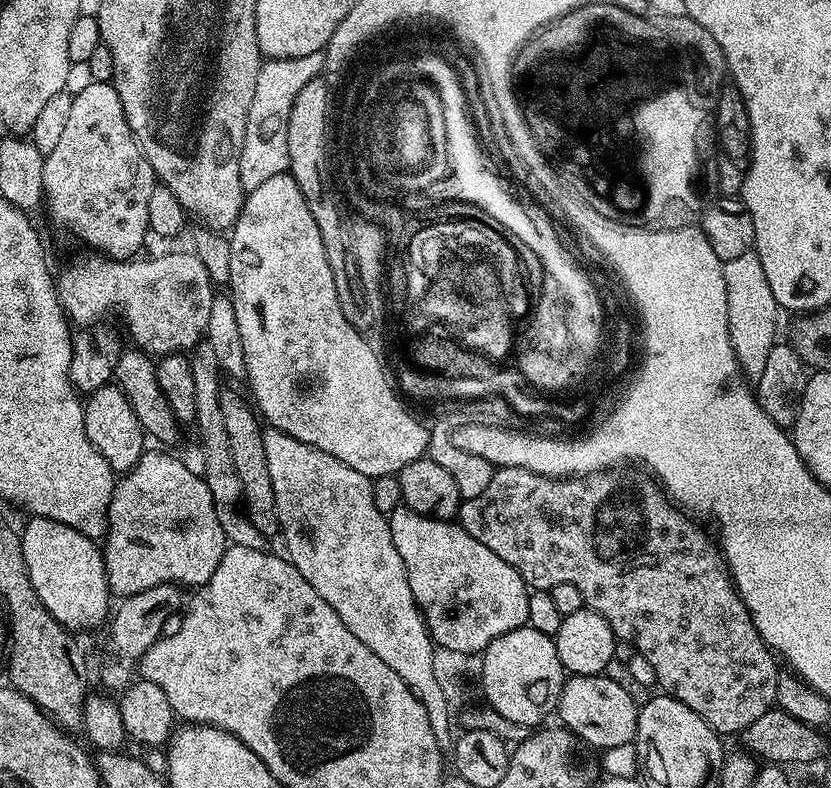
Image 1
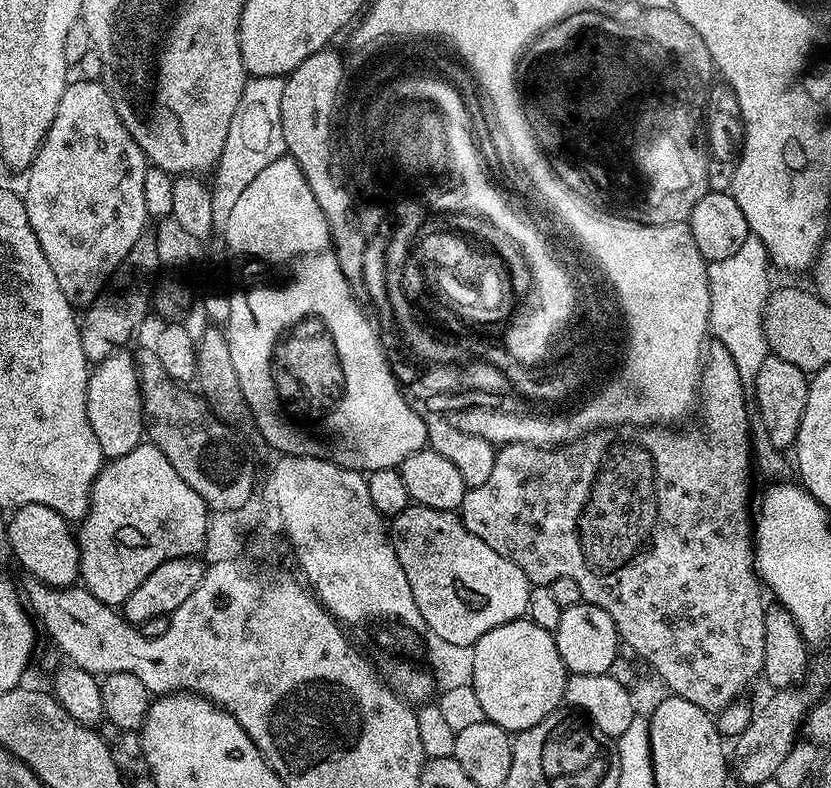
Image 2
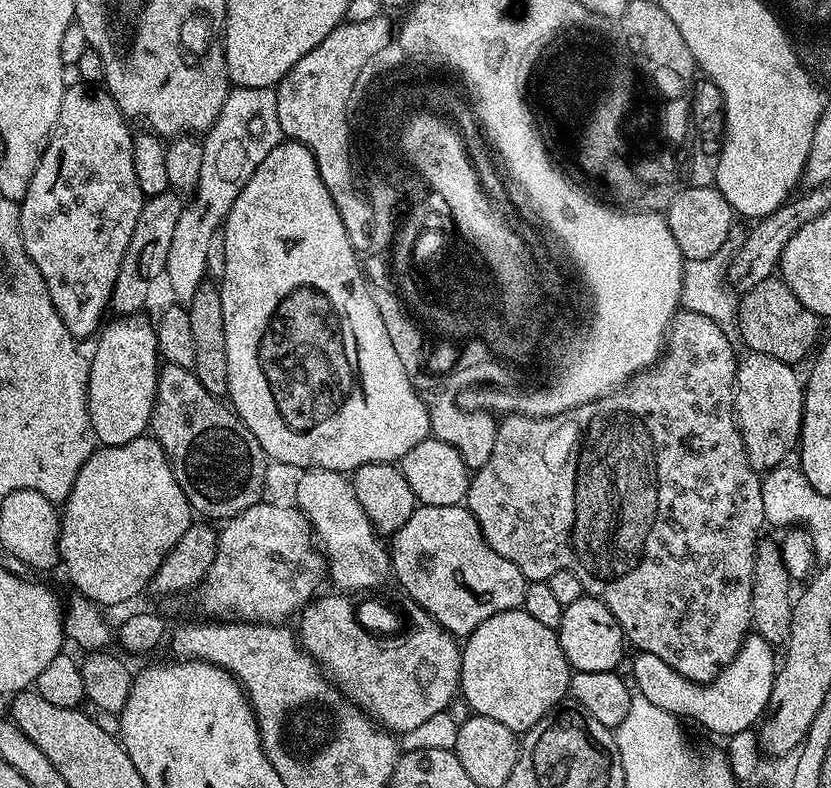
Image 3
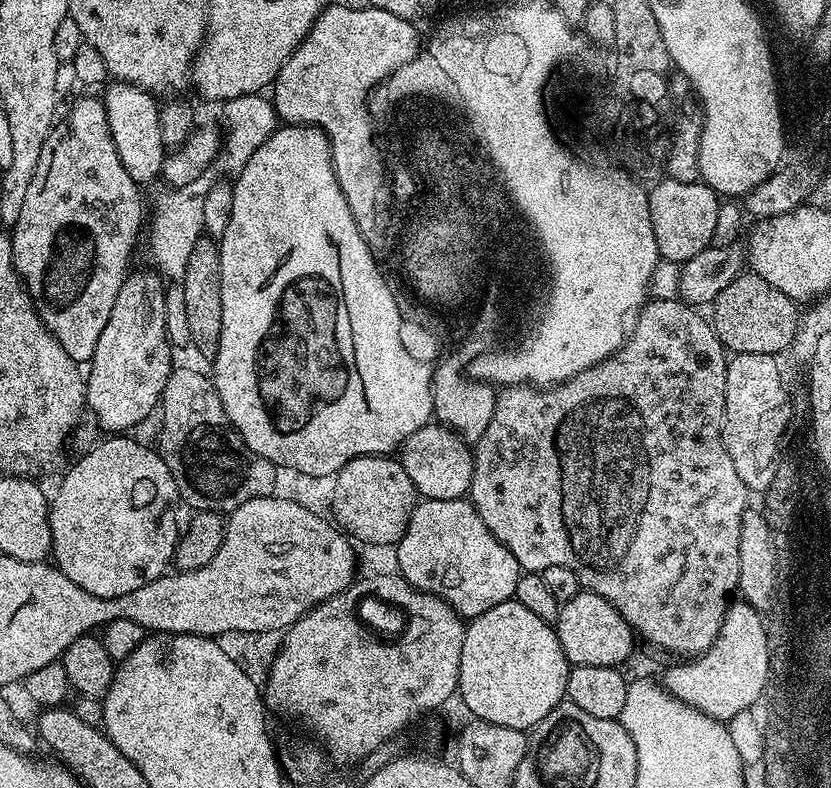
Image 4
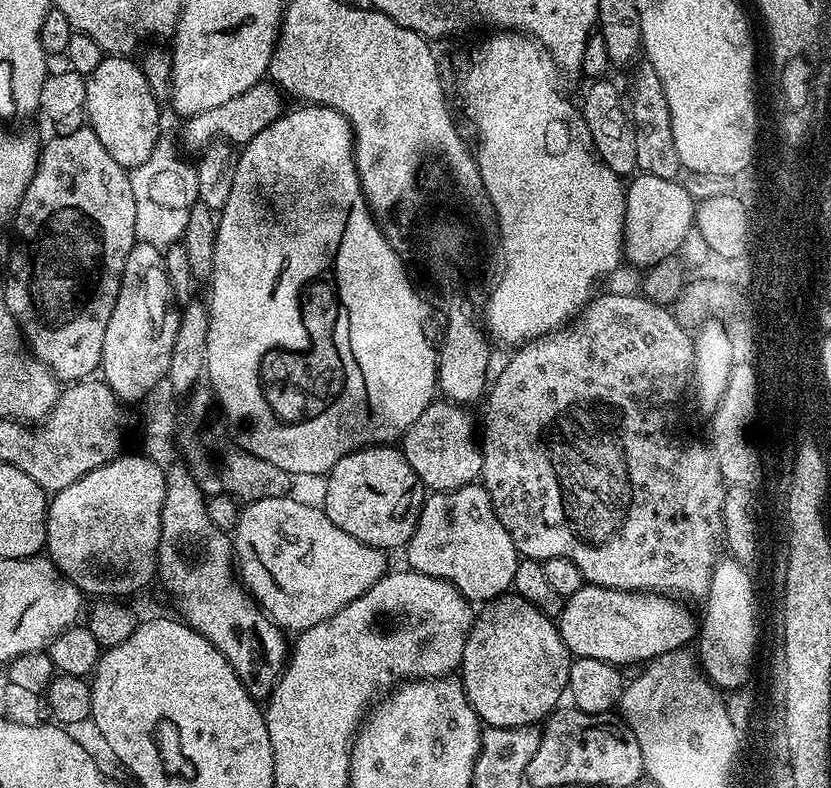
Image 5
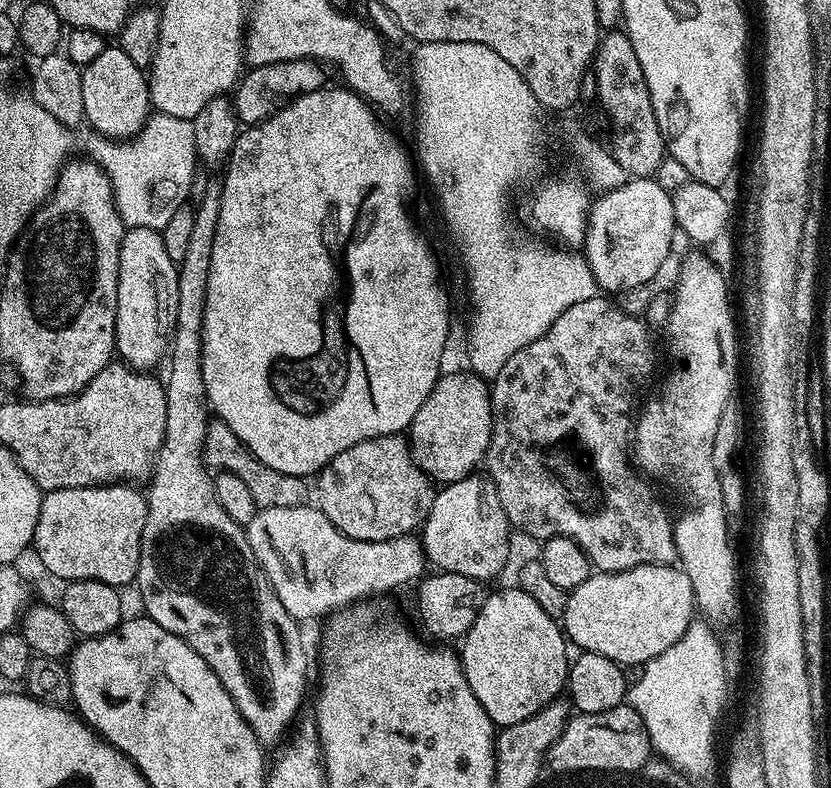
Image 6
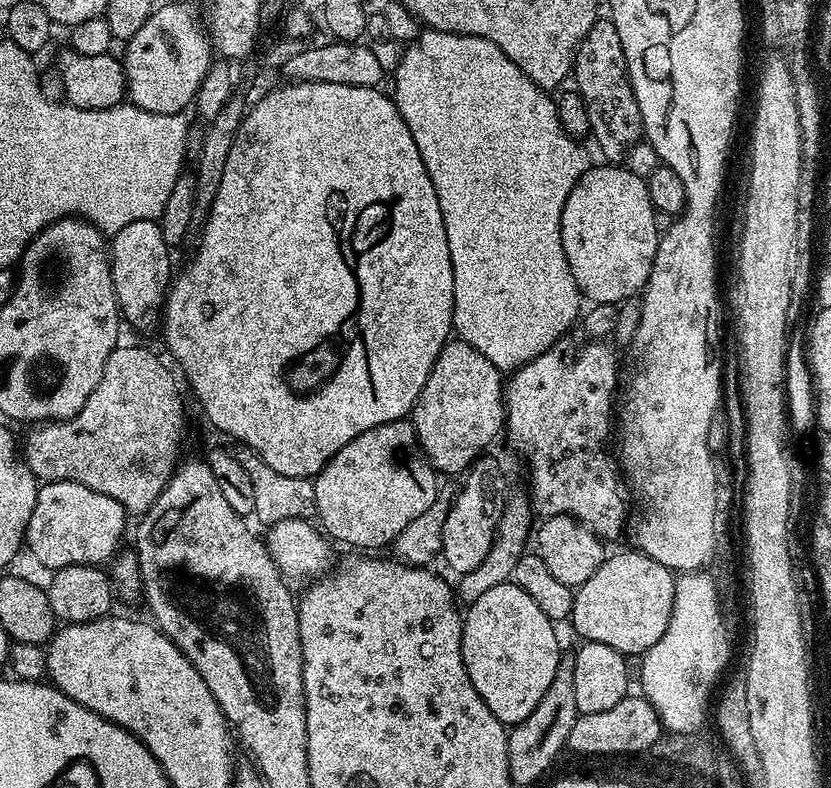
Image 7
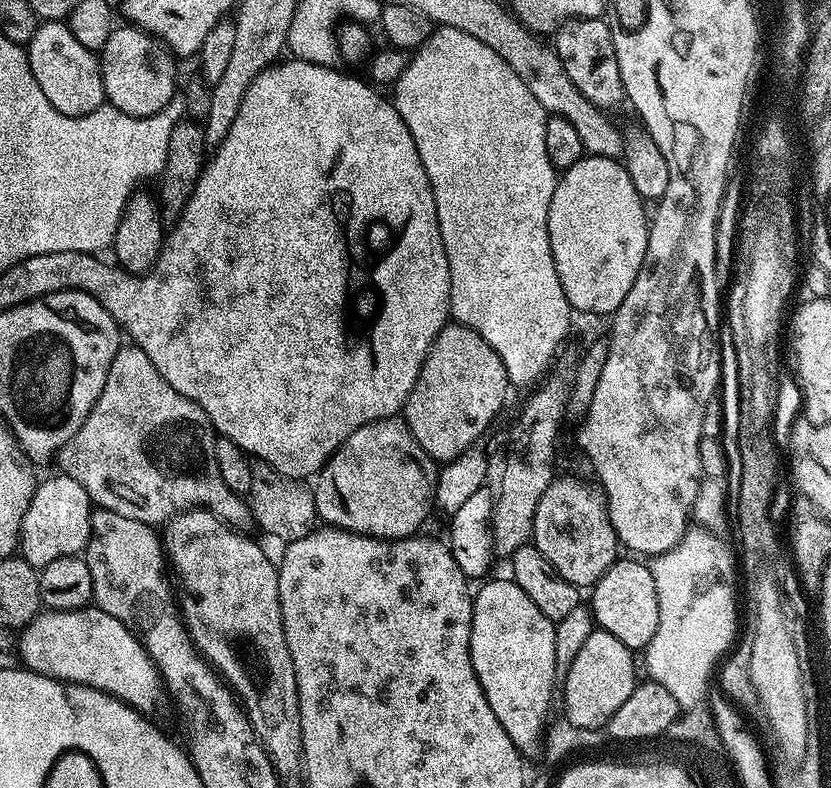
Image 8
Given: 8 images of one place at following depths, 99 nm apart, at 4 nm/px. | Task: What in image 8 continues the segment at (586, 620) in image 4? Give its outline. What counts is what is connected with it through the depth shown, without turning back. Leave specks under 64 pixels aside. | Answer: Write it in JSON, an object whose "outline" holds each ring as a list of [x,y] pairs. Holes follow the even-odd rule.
{"outline":[[[620,558],[617,559],[616,563],[609,566],[604,577],[591,589],[590,607],[595,623],[603,631],[614,634],[614,638],[618,638],[618,642],[622,642],[627,648],[644,650],[654,638],[654,630],[658,630],[658,590],[654,586],[654,574],[651,567],[639,559],[628,559],[632,560]]]}

